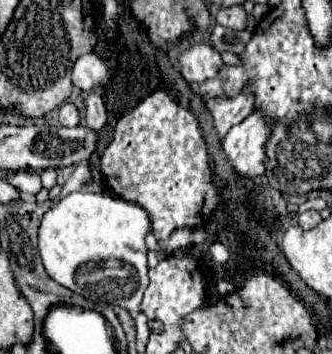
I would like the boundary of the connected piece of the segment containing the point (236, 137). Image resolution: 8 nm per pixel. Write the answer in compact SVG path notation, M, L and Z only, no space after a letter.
M255 108L243 122L235 124L223 138L223 150L237 174L253 178L265 172L265 144L269 140L267 116Z

